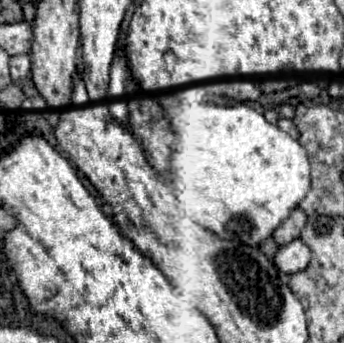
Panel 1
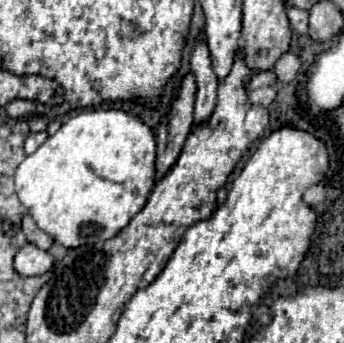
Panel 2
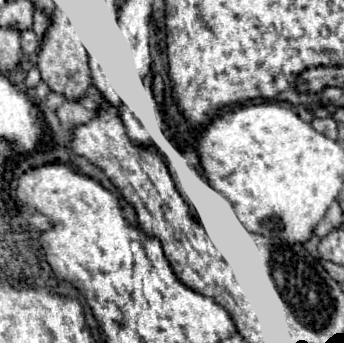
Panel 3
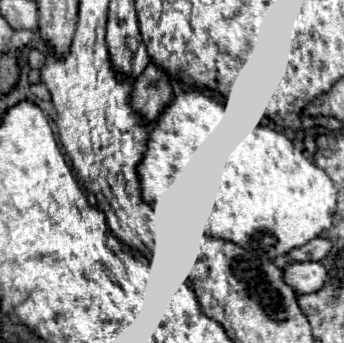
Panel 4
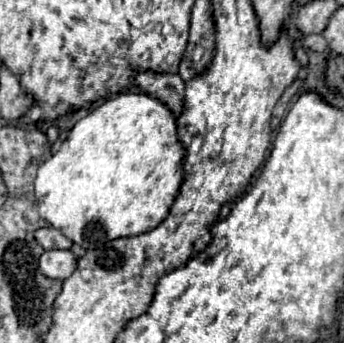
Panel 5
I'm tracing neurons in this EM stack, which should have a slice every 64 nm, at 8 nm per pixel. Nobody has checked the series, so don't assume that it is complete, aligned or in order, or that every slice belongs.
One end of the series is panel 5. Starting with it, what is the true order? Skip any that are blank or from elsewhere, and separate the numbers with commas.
5, 4, 1, 2, 3

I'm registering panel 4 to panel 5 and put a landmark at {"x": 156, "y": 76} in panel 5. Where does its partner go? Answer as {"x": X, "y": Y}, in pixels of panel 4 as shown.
{"x": 169, "y": 62}

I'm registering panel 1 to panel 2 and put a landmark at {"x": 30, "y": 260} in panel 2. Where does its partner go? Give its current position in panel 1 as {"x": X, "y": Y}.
{"x": 300, "y": 259}

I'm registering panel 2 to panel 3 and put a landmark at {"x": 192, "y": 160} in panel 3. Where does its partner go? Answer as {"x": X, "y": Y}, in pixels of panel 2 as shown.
{"x": 160, "y": 159}

